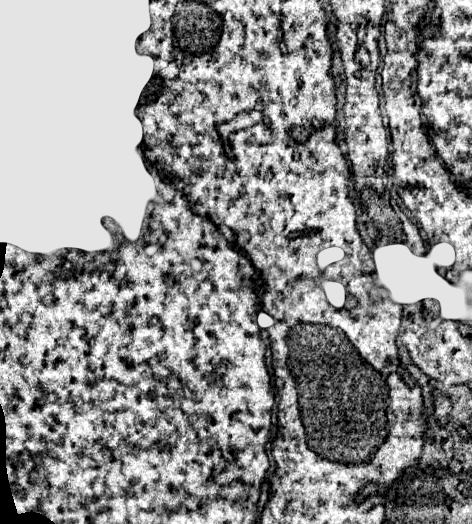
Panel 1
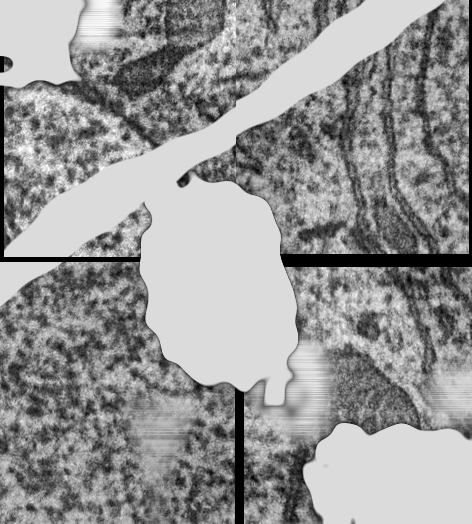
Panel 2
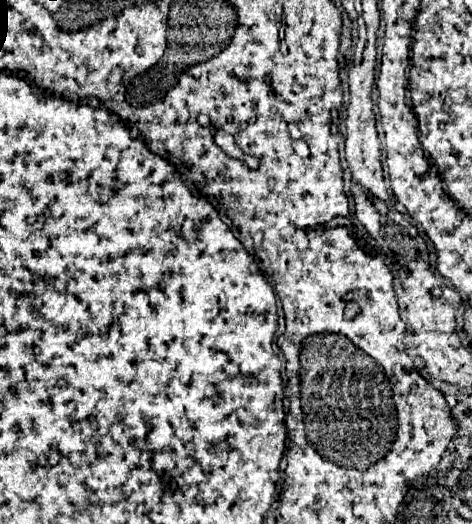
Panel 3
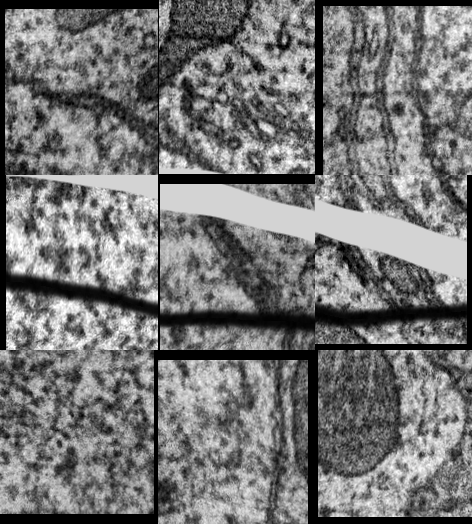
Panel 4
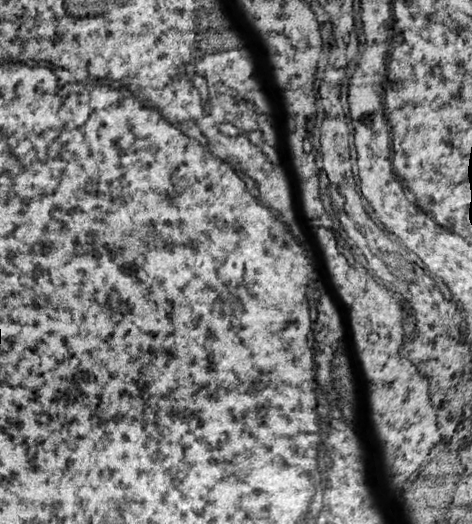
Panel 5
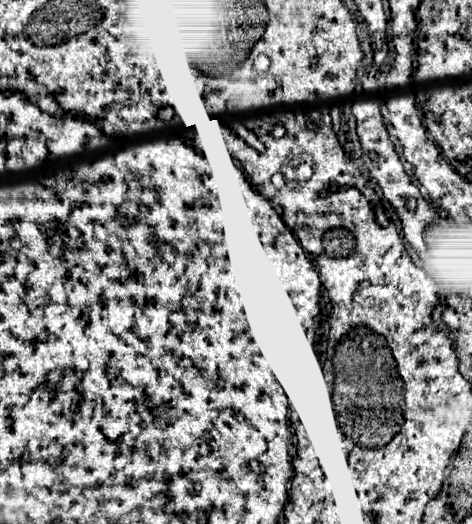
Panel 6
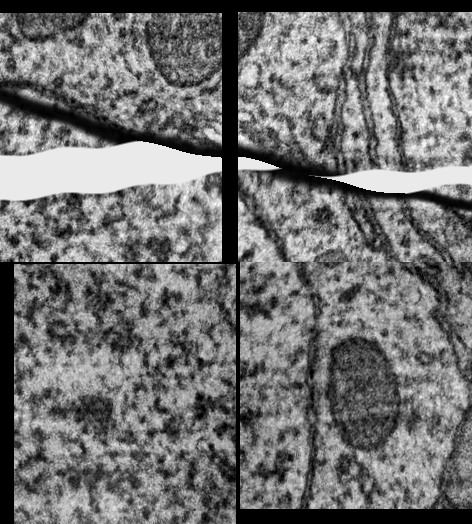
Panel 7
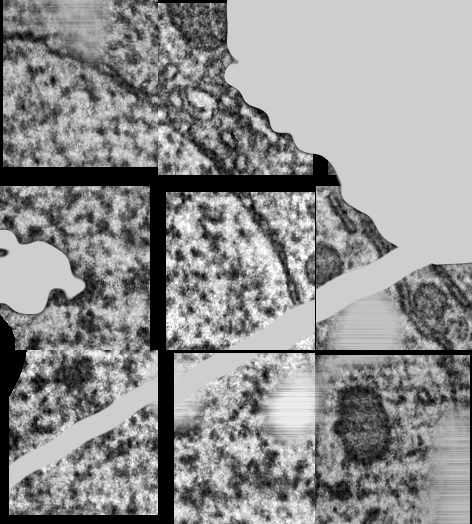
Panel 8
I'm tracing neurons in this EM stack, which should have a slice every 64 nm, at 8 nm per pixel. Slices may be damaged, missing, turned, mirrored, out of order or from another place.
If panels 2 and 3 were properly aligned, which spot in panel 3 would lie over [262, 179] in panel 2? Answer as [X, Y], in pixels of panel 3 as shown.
[256, 175]

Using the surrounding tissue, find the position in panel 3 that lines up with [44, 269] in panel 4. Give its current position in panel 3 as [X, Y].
[43, 232]

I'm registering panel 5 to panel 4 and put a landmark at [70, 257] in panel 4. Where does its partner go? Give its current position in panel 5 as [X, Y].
[75, 222]

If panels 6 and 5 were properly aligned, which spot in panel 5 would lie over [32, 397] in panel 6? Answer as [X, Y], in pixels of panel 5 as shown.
[59, 400]

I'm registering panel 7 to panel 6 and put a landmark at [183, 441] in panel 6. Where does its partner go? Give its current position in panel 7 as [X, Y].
[206, 465]

